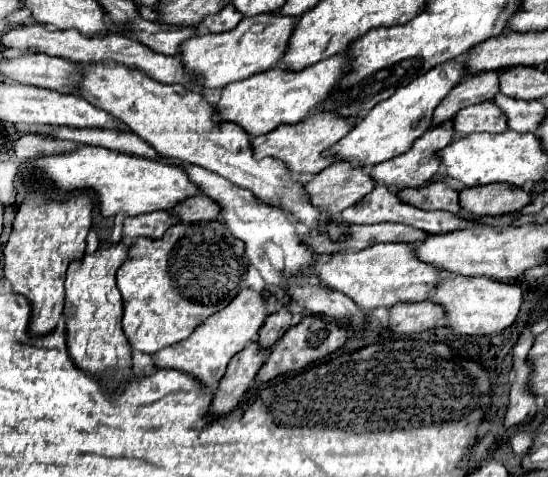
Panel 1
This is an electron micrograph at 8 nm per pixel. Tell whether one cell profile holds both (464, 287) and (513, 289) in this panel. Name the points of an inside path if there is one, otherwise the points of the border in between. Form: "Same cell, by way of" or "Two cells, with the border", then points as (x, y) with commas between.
Same cell, by way of (475, 300), (503, 306)

